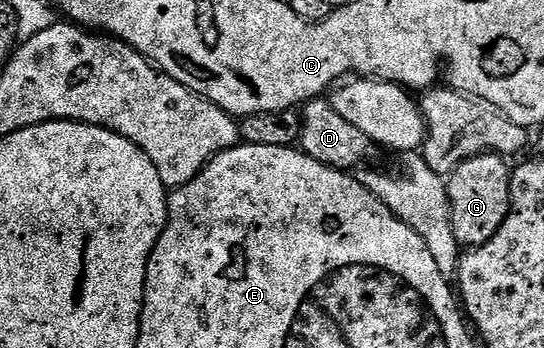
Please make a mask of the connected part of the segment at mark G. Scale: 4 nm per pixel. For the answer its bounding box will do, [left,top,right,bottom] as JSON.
[447,155,512,249]

